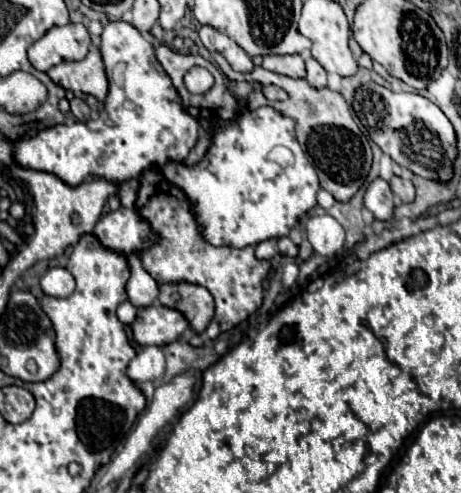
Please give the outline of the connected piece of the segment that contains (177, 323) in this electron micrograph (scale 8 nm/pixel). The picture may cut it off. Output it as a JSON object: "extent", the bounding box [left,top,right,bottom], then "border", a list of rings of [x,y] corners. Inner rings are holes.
{"extent":[133,306,187,346],"border":[[[147,306],[147,308],[139,308],[139,314],[137,314],[137,320],[133,322],[133,336],[137,340],[137,344],[143,344],[143,346],[163,346],[163,344],[169,344],[173,340],[177,340],[183,330],[187,328],[187,318],[175,310],[175,308],[169,308],[169,306]]]}

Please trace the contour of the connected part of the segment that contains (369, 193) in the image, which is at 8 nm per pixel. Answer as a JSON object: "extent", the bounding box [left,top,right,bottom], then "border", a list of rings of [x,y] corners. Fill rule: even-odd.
{"extent":[365,178,393,220],"border":[[[375,178],[365,190],[365,206],[377,220],[389,220],[393,216],[393,192],[383,178]]]}

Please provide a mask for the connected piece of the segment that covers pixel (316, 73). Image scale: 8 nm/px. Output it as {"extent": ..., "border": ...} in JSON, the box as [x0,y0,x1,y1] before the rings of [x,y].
{"extent":[305,56,327,88],"border":[[[305,56],[305,66],[307,66],[305,78],[307,78],[307,82],[311,82],[311,86],[315,86],[315,88],[327,86],[327,72],[313,56]]]}

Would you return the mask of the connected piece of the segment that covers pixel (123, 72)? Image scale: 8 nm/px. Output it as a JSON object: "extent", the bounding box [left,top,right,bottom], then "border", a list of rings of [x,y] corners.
{"extent":[15,20,199,186],"border":[[[109,20],[103,26],[101,34],[101,56],[105,62],[107,78],[109,78],[109,94],[105,100],[105,108],[101,110],[99,118],[93,122],[73,122],[71,126],[67,124],[57,124],[51,128],[41,130],[29,140],[17,142],[15,148],[15,160],[23,168],[33,168],[33,170],[43,170],[59,176],[63,182],[69,186],[81,184],[87,176],[101,176],[109,182],[125,182],[129,178],[139,178],[147,166],[159,166],[163,168],[169,160],[181,162],[187,158],[189,150],[195,146],[197,136],[199,136],[199,122],[189,116],[181,102],[179,94],[171,84],[171,78],[163,74],[163,68],[159,66],[151,42],[143,38],[143,34],[131,26],[125,20]]]}

